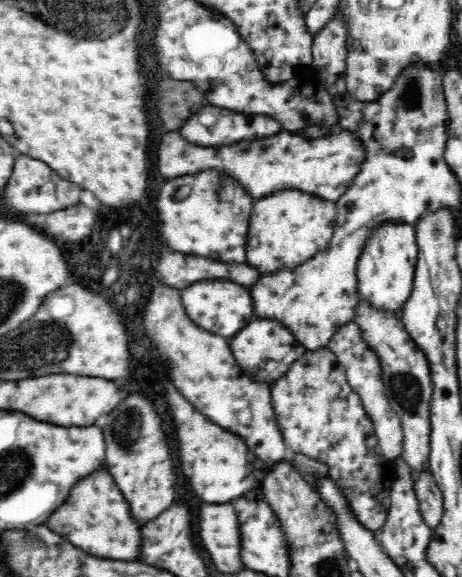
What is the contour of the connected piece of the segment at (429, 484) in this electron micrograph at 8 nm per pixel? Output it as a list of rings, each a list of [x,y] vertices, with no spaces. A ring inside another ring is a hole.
[[[429,469],[423,473],[415,474],[415,493],[419,499],[424,521],[431,528],[435,528],[440,523],[444,504],[440,488],[429,473]]]

